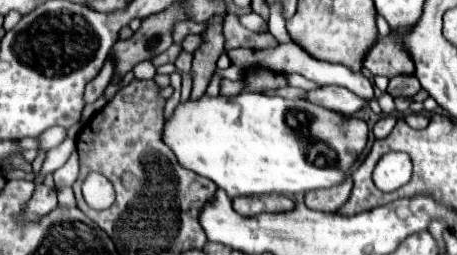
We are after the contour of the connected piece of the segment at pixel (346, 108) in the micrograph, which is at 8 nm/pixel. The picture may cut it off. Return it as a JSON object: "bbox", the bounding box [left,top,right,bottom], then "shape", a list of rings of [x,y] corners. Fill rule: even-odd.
{"bbox":[305,85,369,115],"shape":[[[331,85],[307,91],[305,99],[317,105],[325,105],[327,109],[333,109],[337,113],[349,113],[349,115],[361,111],[369,103],[367,99],[361,99],[359,95],[355,95],[345,87],[331,87]]]}

